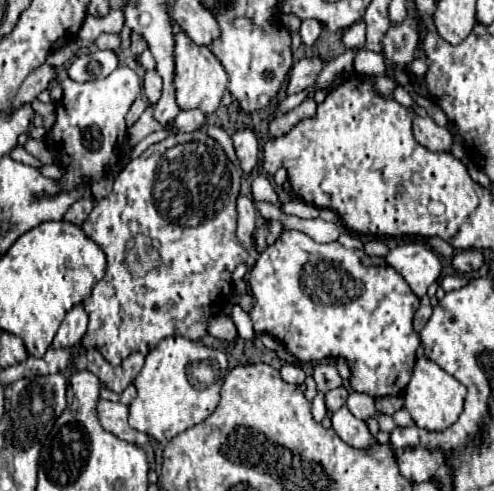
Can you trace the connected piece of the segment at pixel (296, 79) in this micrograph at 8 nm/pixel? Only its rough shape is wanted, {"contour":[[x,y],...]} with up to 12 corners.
{"contour":[[321,58],[295,62],[287,94],[311,88],[325,62]]}

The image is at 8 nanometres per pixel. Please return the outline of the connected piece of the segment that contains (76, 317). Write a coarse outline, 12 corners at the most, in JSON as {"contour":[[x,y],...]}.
{"contour":[[83,304],[67,312],[53,346],[79,344],[89,316]]}

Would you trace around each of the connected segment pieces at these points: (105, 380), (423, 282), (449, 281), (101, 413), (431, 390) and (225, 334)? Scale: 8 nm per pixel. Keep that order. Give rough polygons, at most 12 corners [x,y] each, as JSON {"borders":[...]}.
{"borders":[[[87,350],[87,370],[101,384],[121,394],[133,383],[145,357],[133,353],[111,366],[97,350]],[[417,242],[385,260],[421,298],[441,274],[437,254]],[[459,274],[443,277],[440,286],[445,292],[460,289],[470,279]],[[97,402],[97,418],[117,438],[139,446],[149,438],[127,424],[121,402]],[[419,358],[403,392],[419,428],[441,432],[463,412],[465,386]],[[225,314],[211,318],[207,332],[233,342],[237,328]]]}

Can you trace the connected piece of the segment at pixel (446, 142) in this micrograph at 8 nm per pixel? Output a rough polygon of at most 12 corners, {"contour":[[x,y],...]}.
{"contour":[[429,116],[413,118],[413,136],[431,152],[447,152],[449,130]]}

